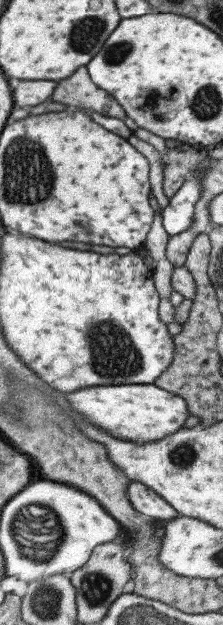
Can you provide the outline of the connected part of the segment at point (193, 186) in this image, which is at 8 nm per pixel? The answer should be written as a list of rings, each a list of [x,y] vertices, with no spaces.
[[[192,171],[182,187],[170,198],[162,210],[162,224],[169,236],[181,234],[190,228],[195,203],[201,198],[202,184],[199,171]]]

